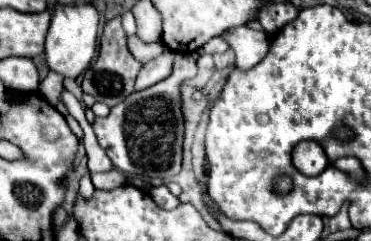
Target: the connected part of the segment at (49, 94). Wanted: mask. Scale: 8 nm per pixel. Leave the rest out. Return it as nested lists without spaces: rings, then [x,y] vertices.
[[[50,71],[48,75],[46,75],[46,79],[40,83],[40,95],[48,101],[48,103],[52,103],[52,105],[58,105],[58,99],[60,99],[60,93],[62,93],[62,81],[64,81],[64,77],[62,75],[56,75],[56,71]]]

